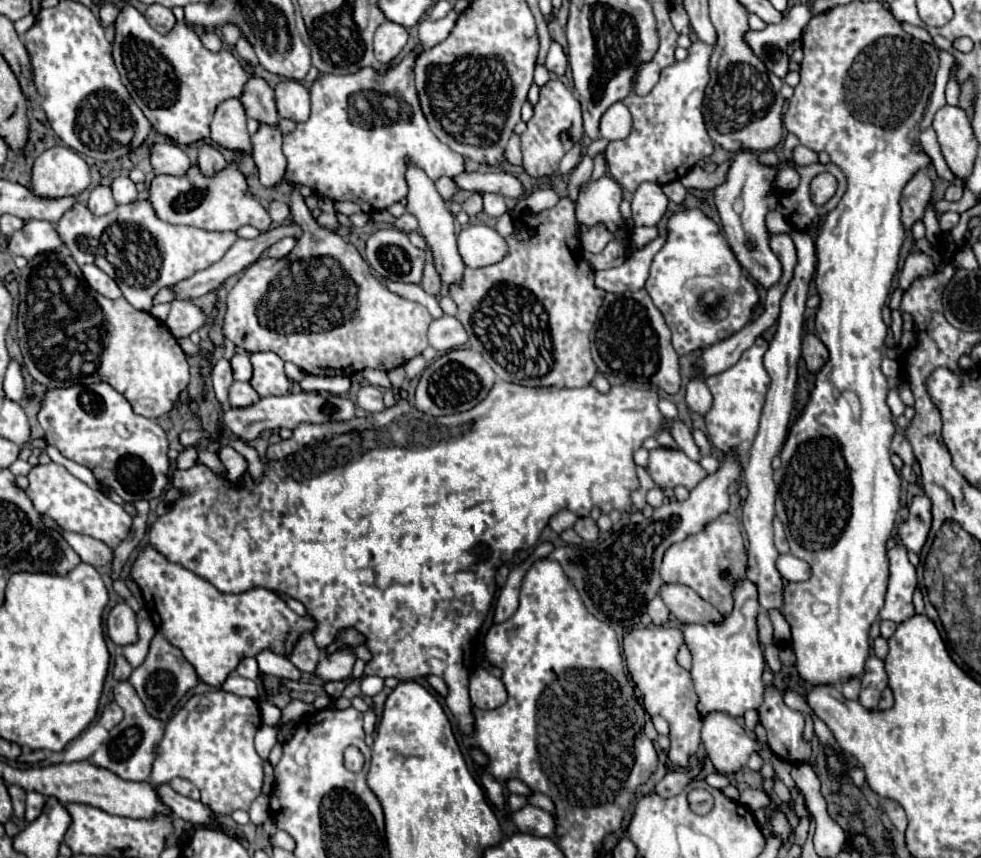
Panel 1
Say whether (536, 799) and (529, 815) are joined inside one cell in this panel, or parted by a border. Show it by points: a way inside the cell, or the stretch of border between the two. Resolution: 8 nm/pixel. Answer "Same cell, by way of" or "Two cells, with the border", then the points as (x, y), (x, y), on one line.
Two cells, with the border (529, 803), (532, 803), (534, 806), (537, 806), (538, 808), (541, 808), (542, 810), (545, 810), (546, 812), (555, 815)

